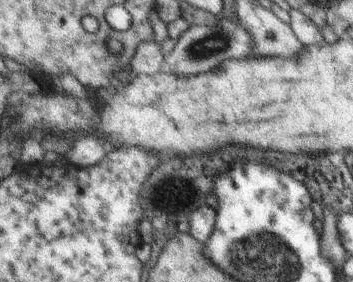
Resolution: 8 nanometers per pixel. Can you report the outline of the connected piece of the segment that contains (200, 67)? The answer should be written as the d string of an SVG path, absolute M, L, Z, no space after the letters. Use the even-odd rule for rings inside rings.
M221 16L219 24L213 26L189 25L176 40L174 49L165 54L163 69L175 74L199 74L209 72L227 59L242 59L251 56L254 47L253 35L240 23Z

